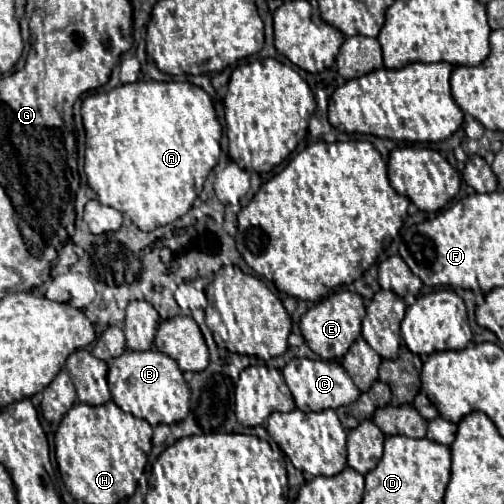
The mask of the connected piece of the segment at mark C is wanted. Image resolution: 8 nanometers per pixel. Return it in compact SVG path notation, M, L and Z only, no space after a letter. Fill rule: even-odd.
M293 358L285 364L283 368L283 378L295 398L295 406L303 412L319 412L333 408L337 410L339 406L353 404L361 392L359 388L351 382L351 376L343 370L343 366L335 360L309 360L309 358Z

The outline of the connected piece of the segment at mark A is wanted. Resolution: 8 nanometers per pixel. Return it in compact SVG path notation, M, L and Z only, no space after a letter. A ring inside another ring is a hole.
M155 80L121 84L109 92L89 94L81 104L81 114L87 132L85 174L101 204L129 214L133 224L143 232L171 224L187 214L221 154L221 124L217 122L213 101L203 88L191 82Z

